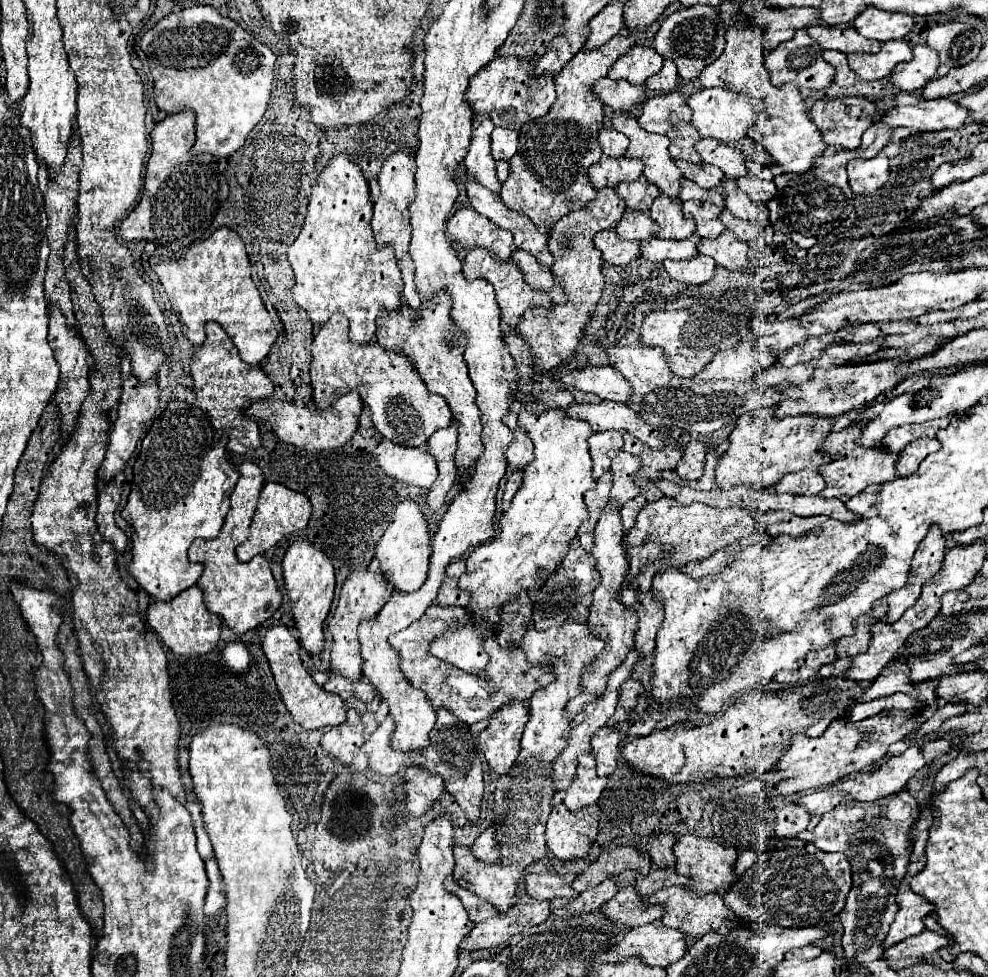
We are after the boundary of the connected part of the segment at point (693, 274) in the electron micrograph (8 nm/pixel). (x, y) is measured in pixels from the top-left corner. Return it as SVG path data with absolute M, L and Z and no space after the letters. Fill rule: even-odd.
M697 255L687 261L665 261L667 273L687 285L703 285L715 275L715 261L711 257Z

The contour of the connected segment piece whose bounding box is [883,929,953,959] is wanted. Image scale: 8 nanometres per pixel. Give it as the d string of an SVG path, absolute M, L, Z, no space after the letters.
M923 929L919 935L907 937L905 941L885 949L883 959L905 959L905 957L923 959L923 957L935 955L941 949L951 947L951 945L953 945L953 941L947 935L939 935L939 933L933 933L929 929Z

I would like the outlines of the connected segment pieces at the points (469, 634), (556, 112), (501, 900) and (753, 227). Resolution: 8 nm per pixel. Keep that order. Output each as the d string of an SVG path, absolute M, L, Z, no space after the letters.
M455 629L433 641L431 653L467 673L481 673L489 661L475 629Z
M627 29L621 31L617 37L613 37L611 41L607 41L601 47L595 49L587 49L583 47L573 61L569 61L569 65L565 65L565 69L561 69L555 75L555 89L557 89L557 101L553 103L553 107L549 109L547 115L527 121L521 131L519 131L519 151L509 159L509 179L503 183L499 197L505 201L507 207L527 215L539 229L551 229L555 221L559 221L563 215L567 215L573 209L585 207L587 201L593 201L595 197L595 189L593 185L589 185L589 167L593 163L597 163L603 155L599 141L597 141L597 131L603 127L603 103L597 99L597 95L593 93L593 85L597 79L607 77L607 71L611 67L611 63L627 53L631 47L641 45L641 41L645 39L645 29Z
M567 619L557 629L535 629L533 623L525 625L525 635L519 641L519 647L527 655L529 663L545 663L551 659L551 655L557 655L559 659L555 663L555 675L557 679L533 693L531 697L531 709L529 709L529 723L525 727L523 739L521 739L521 751L515 759L511 773L499 777L497 789L495 789L495 803L493 803L493 827L497 831L497 847L501 853L501 861L497 863L485 863L477 859L471 853L471 847L457 845L453 849L455 853L455 881L459 887L471 891L473 895L481 897L483 901L495 905L499 913L505 913L509 905L513 905L517 881L525 873L525 869L533 863L545 857L547 845L545 845L545 823L553 809L553 763L557 761L559 753L567 747L567 735L571 731L571 719L567 717L567 703L577 697L577 693L583 691L581 677L585 673L585 667L591 665L597 655L603 651L603 641L595 637L589 629L589 623Z
M727 209L721 211L719 219L723 221L723 225L725 225L729 231L735 233L737 239L741 239L741 241L745 241L745 243L751 243L751 241L755 241L755 239L759 237L759 225L761 225L761 223L757 223L757 221L737 219L737 217L733 217L733 213L729 213Z

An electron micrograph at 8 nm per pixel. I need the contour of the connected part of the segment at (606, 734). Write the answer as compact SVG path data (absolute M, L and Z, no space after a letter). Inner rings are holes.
M601 727L593 735L593 739L591 739L593 749L591 751L597 759L597 773L599 775L611 775L617 769L617 765L619 765L617 757L621 753L621 749L619 749L621 741L623 741L621 733L617 733L609 727Z

